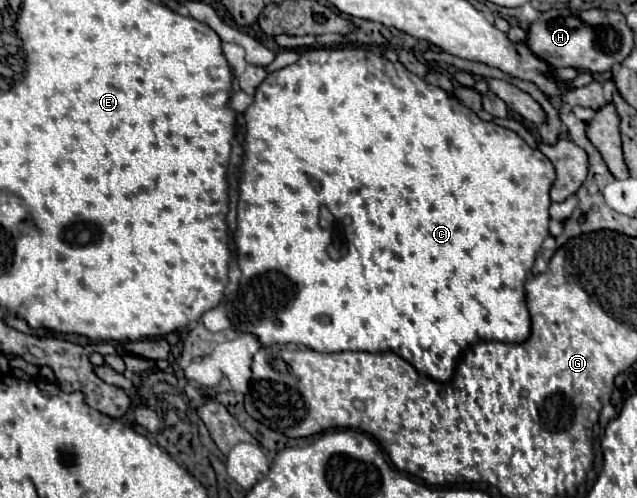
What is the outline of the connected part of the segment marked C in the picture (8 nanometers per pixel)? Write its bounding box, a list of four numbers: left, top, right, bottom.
[227,47,553,381]

